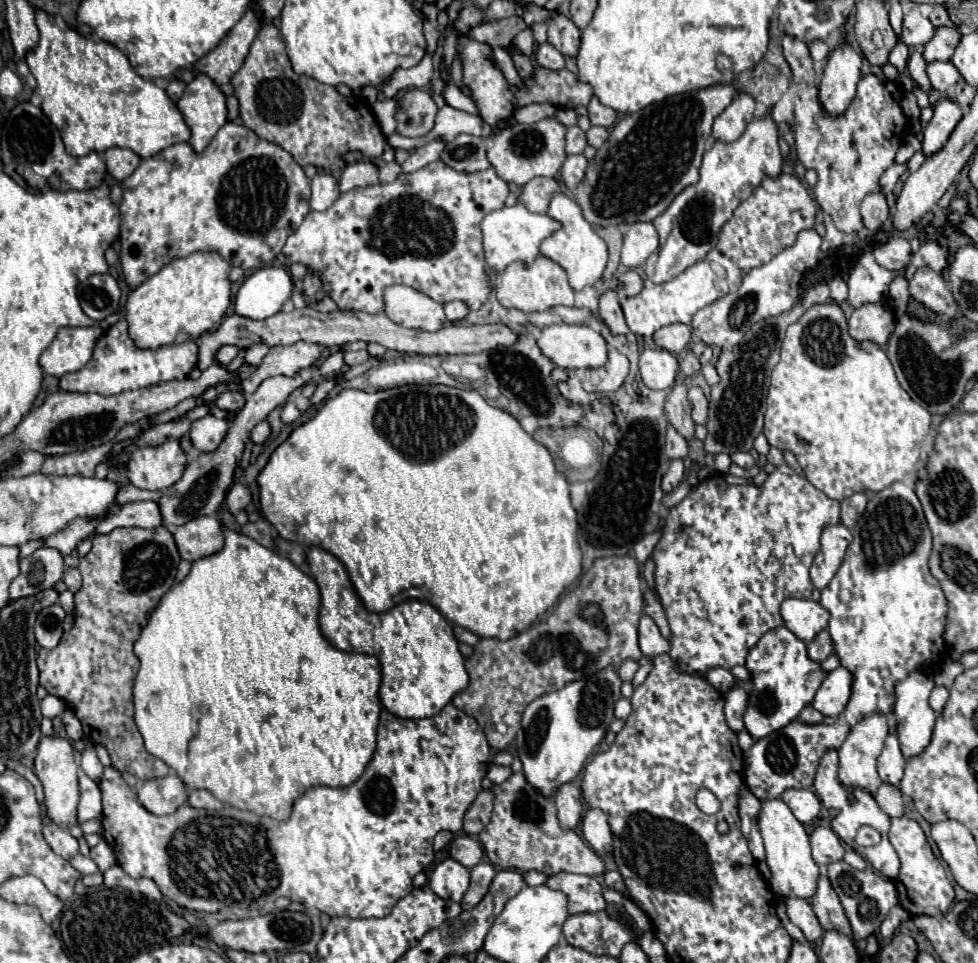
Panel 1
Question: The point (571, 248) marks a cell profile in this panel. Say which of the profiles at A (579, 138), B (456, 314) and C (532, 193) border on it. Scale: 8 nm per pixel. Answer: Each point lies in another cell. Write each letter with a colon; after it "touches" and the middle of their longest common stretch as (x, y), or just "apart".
A: apart
B: apart
C: touches (551, 199)

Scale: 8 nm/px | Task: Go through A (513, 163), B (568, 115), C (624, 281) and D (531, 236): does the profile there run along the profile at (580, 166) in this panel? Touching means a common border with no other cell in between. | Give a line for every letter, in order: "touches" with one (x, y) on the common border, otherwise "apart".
A: touches (561, 166)
B: apart
C: apart
D: apart

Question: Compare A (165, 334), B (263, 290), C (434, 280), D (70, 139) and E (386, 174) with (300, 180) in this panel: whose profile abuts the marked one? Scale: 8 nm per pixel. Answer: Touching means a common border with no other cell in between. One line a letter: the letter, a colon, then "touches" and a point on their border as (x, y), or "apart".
A: touches (186, 256)
B: touches (259, 267)
C: touches (291, 233)
D: touches (164, 148)
E: apart

